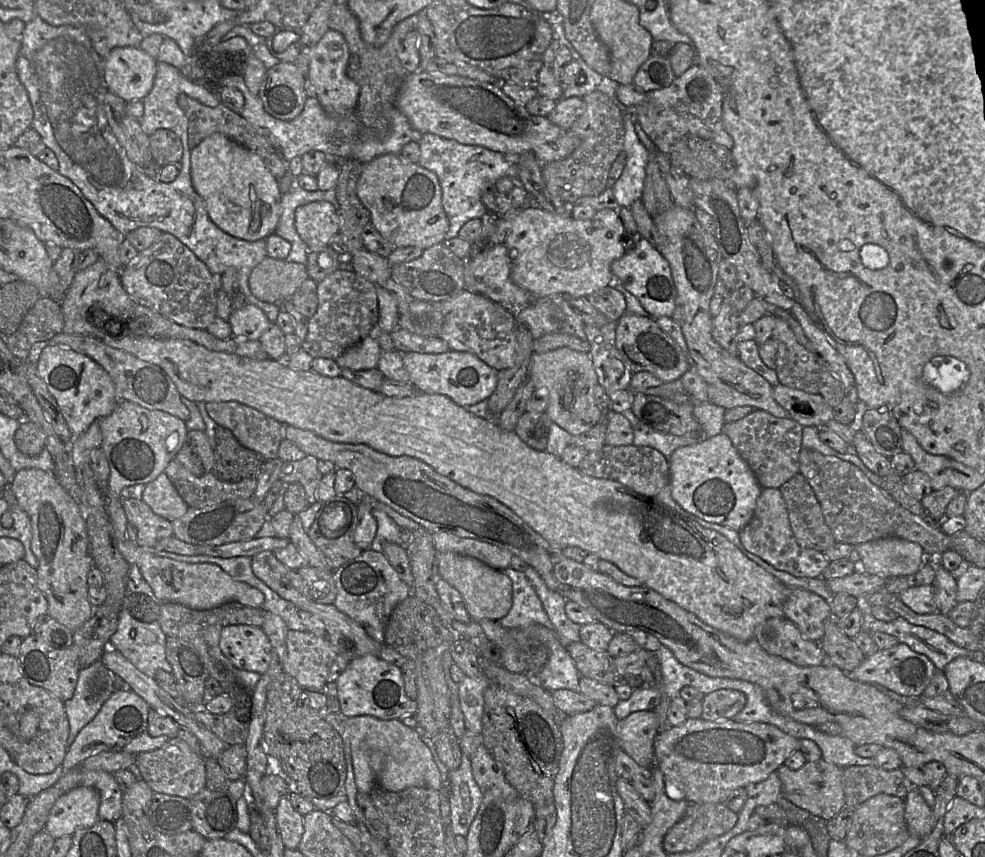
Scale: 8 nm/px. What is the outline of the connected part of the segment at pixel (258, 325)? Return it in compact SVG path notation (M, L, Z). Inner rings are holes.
M249 302L234 311L227 322L231 326L233 336L248 340L259 340L273 324L262 310Z

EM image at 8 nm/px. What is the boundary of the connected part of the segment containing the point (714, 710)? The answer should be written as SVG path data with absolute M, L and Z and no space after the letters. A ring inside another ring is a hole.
M719 689L704 695L701 718L706 720L732 719L745 705L745 695L734 689Z

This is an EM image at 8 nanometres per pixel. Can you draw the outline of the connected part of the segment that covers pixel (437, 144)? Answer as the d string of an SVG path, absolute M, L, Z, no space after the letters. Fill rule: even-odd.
M432 133L421 134L418 143L421 153L417 163L436 174L442 189L442 205L449 220L447 239L457 237L460 228L470 219L480 219L485 214L487 209L481 201L482 194L494 187L499 178L517 179L517 164L506 161L500 152L462 144Z

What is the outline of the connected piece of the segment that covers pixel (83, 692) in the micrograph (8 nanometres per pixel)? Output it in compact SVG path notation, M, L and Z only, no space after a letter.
M100 660L80 669L73 697L63 702L69 722L67 747L115 690L130 691L126 683L111 674Z

